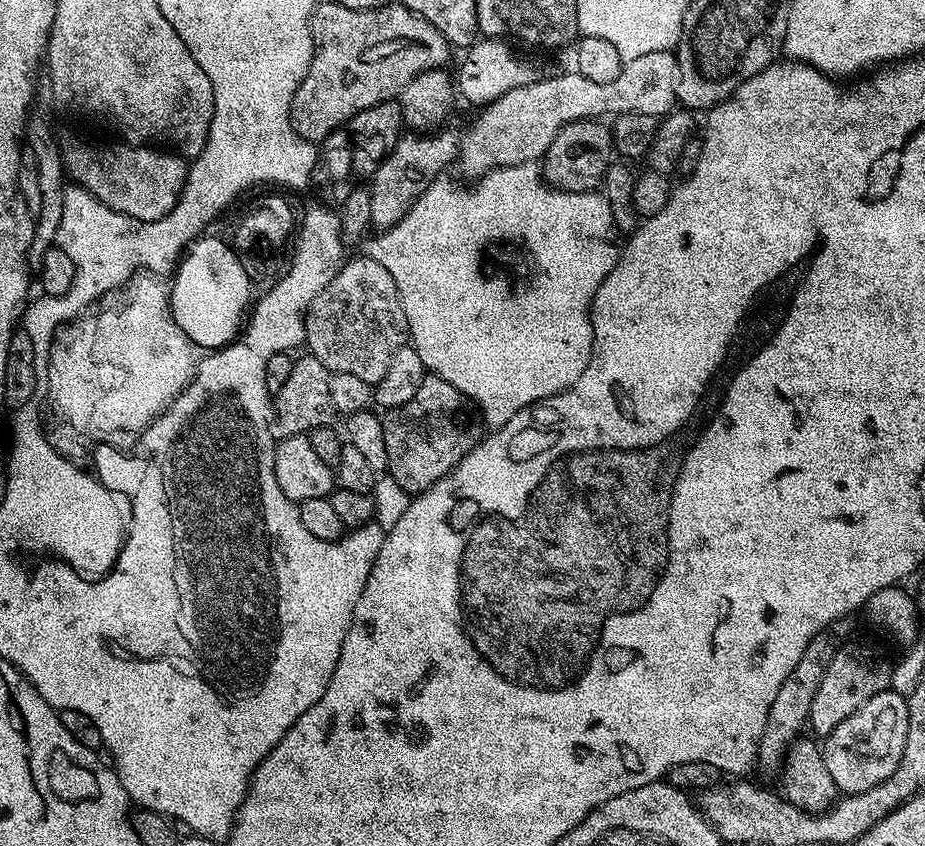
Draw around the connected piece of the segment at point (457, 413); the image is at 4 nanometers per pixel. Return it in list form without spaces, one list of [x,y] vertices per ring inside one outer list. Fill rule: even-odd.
[[[425,375],[418,394],[406,406],[383,413],[387,475],[404,492],[419,494],[446,478],[478,446],[486,428],[469,400],[440,376]],[[473,412],[473,413],[472,413]]]

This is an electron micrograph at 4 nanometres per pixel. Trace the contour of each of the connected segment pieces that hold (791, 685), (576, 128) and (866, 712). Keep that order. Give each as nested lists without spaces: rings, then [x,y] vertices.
[[[825,630],[817,634],[810,642],[810,646],[806,646],[802,658],[798,658],[794,670],[790,670],[786,682],[782,682],[781,688],[778,689],[778,695],[774,697],[774,703],[770,705],[766,726],[762,730],[758,749],[759,767],[779,769],[784,763],[786,749],[803,733],[800,731],[806,728],[810,706],[814,702],[814,694],[818,694],[818,686],[838,647],[838,639],[836,640],[834,633],[835,631]]]
[[[599,119],[575,120],[550,142],[542,161],[545,180],[552,187],[563,192],[590,192],[599,189],[604,183],[608,165],[614,160],[612,133],[607,123]]]
[[[891,690],[879,692],[877,696],[870,698],[870,702],[866,702],[858,710],[854,710],[854,714],[850,714],[850,718],[846,718],[846,722],[838,722],[838,726],[834,726],[832,733],[823,737],[822,740],[826,770],[830,770],[830,778],[834,778],[837,789],[844,794],[865,792],[870,790],[870,786],[878,786],[878,782],[890,778],[890,774],[894,774],[894,770],[900,764],[902,750],[906,746],[907,733],[907,699]]]

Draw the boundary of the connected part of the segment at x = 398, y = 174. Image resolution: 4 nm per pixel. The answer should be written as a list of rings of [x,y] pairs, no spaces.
[[[405,131],[396,141],[394,150],[380,163],[376,173],[370,177],[372,197],[370,218],[380,230],[387,230],[400,221],[416,204],[416,199],[441,175],[447,164],[455,165],[460,154],[460,136],[452,132],[433,131],[421,134],[419,131]]]

